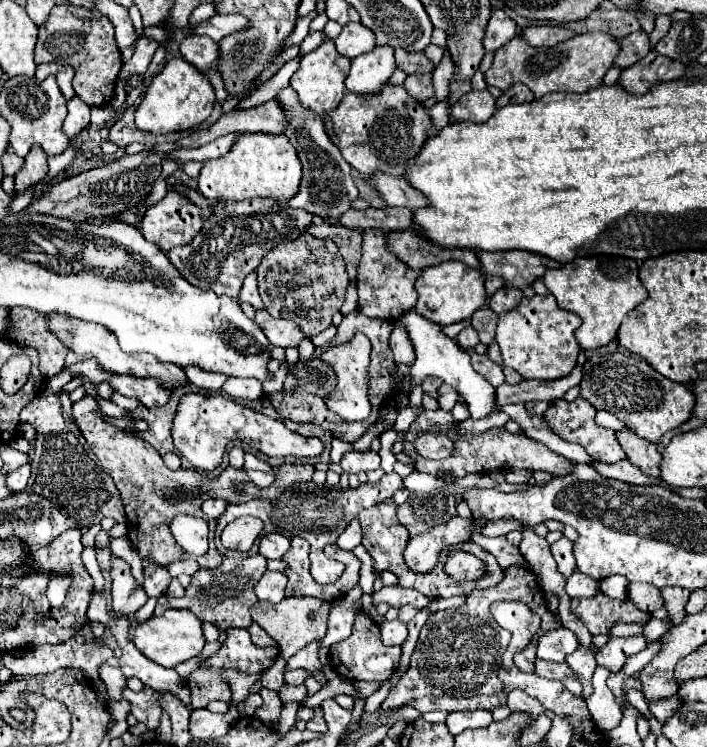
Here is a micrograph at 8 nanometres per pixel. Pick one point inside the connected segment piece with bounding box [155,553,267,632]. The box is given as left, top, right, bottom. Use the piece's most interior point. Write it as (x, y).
(225, 602)

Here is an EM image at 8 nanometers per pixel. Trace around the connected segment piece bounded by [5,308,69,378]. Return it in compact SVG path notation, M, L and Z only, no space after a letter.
M13 308L9 312L9 320L11 322L5 338L21 346L37 348L41 356L41 374L45 378L59 374L65 366L65 356L69 350L59 342L55 334L49 332L49 328L45 326L45 318L29 308Z

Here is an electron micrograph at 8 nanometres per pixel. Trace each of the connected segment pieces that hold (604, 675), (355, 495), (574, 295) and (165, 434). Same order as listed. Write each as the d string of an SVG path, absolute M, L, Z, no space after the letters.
M597 666L595 672L593 672L593 694L585 700L587 702L587 708L591 712L591 718L593 722L597 724L599 730L613 730L619 726L623 714L615 702L615 696L611 690L607 690L607 684L605 680L609 678L609 672L603 670L603 666Z
M391 472L391 474L385 474L379 482L371 484L363 484L363 486L357 486L357 488L343 488L339 484L335 486L329 486L329 484L323 484L323 486L317 486L313 480L309 482L299 482L297 486L289 486L289 490L285 490L277 502L265 502L265 500L253 500L253 502L245 502L245 504L229 504L225 514L219 518L219 524L217 524L217 534L221 534L221 530L233 522L235 518L239 516L257 516L265 522L265 528L261 532L261 536L265 534L271 534L271 532L279 532L279 534L285 534L287 538L295 538L295 536L301 536L305 538L309 544L311 544L311 576L319 582L319 584L329 584L329 582L335 582L339 578L339 574L345 570L343 564L335 562L335 560L329 560L323 556L323 548L331 542L335 542L339 538L339 534L349 526L349 522L363 510L363 508L371 508L373 504L379 504L387 498L393 496L393 492L397 488L403 488L401 486L401 476Z
M599 254L589 258L575 258L557 270L545 272L543 282L557 298L559 308L577 312L577 316L583 320L575 332L583 350L593 350L609 344L617 336L623 318L647 298L647 290L641 284L637 270L639 264L631 258Z
M185 384L181 388L175 388L171 394L169 404L161 406L161 408L137 408L131 412L131 418L141 418L147 422L147 430L139 432L137 436L141 436L145 442L149 442L161 456L165 456L167 452L175 452L173 440L171 440L171 424L179 406L181 396L185 396L187 392L193 392L195 388L191 384Z

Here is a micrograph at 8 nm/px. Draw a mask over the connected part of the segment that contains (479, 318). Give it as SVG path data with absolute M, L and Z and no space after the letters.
M485 304L483 308L479 308L473 316L471 316L471 324L473 328L479 332L479 338L485 346L489 346L493 342L493 336L495 336L495 326L497 326L497 320L499 316L493 314L493 310Z

